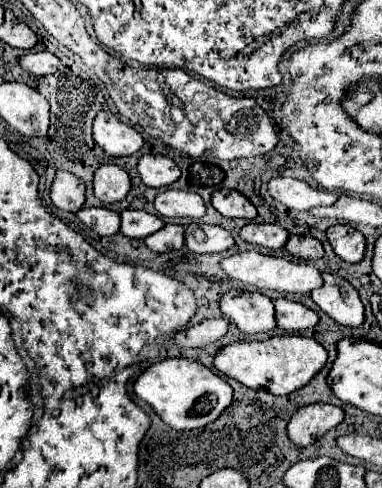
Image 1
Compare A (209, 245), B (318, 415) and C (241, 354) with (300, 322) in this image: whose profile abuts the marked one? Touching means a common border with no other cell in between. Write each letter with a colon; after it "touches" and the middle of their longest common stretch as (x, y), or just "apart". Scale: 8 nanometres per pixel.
A: apart
B: apart
C: touches (289, 332)

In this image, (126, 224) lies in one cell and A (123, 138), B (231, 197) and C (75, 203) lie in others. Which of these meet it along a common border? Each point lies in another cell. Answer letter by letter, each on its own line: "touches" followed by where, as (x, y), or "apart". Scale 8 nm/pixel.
A: apart
B: apart
C: apart

